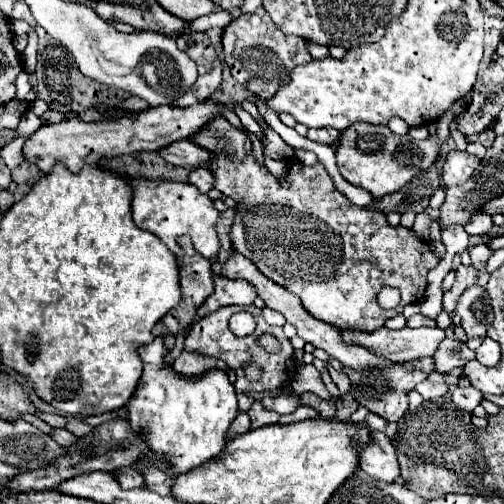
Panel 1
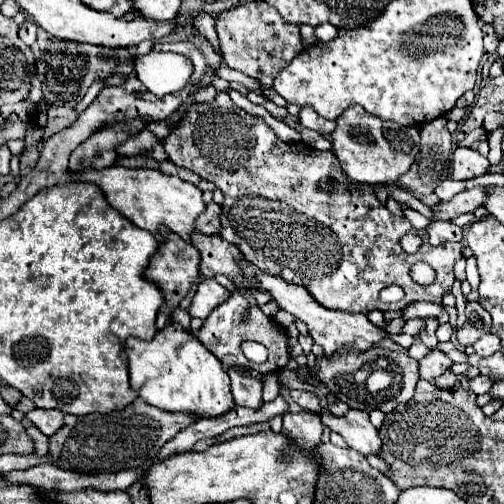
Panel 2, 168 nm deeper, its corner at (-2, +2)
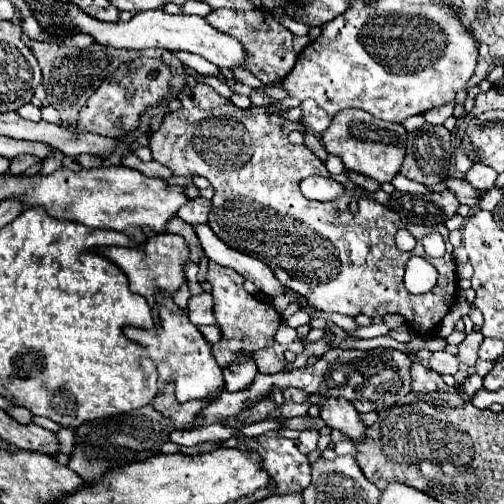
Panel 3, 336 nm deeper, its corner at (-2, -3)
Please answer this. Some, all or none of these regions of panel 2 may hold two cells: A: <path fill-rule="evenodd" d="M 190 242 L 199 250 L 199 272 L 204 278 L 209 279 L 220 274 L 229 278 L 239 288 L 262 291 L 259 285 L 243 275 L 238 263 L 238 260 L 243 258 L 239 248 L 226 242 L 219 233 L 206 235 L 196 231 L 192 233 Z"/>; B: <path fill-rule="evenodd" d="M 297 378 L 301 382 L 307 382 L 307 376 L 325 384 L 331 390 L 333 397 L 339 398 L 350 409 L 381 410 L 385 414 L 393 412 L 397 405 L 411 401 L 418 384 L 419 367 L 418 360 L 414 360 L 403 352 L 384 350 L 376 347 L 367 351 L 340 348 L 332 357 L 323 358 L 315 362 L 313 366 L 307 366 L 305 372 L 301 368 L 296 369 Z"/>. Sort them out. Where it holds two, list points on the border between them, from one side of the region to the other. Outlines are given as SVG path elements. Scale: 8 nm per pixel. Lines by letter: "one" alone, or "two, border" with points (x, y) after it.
A: one
B: one

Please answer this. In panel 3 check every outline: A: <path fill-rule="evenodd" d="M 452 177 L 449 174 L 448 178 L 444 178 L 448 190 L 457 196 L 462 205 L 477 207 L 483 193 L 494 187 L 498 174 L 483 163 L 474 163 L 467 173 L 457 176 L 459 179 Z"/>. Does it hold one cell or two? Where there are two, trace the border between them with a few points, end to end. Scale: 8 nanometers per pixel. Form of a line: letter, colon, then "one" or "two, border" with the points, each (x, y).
A: two, border (461, 176), (472, 185), (482, 193)

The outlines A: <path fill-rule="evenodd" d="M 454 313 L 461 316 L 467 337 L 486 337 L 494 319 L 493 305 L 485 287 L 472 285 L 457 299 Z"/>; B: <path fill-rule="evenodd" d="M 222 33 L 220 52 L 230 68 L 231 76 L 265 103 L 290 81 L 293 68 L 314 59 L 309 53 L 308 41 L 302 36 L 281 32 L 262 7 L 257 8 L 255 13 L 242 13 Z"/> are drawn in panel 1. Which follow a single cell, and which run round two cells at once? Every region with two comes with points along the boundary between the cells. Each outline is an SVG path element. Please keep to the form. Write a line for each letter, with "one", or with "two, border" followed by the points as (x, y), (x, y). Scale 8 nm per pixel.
A: one
B: one

